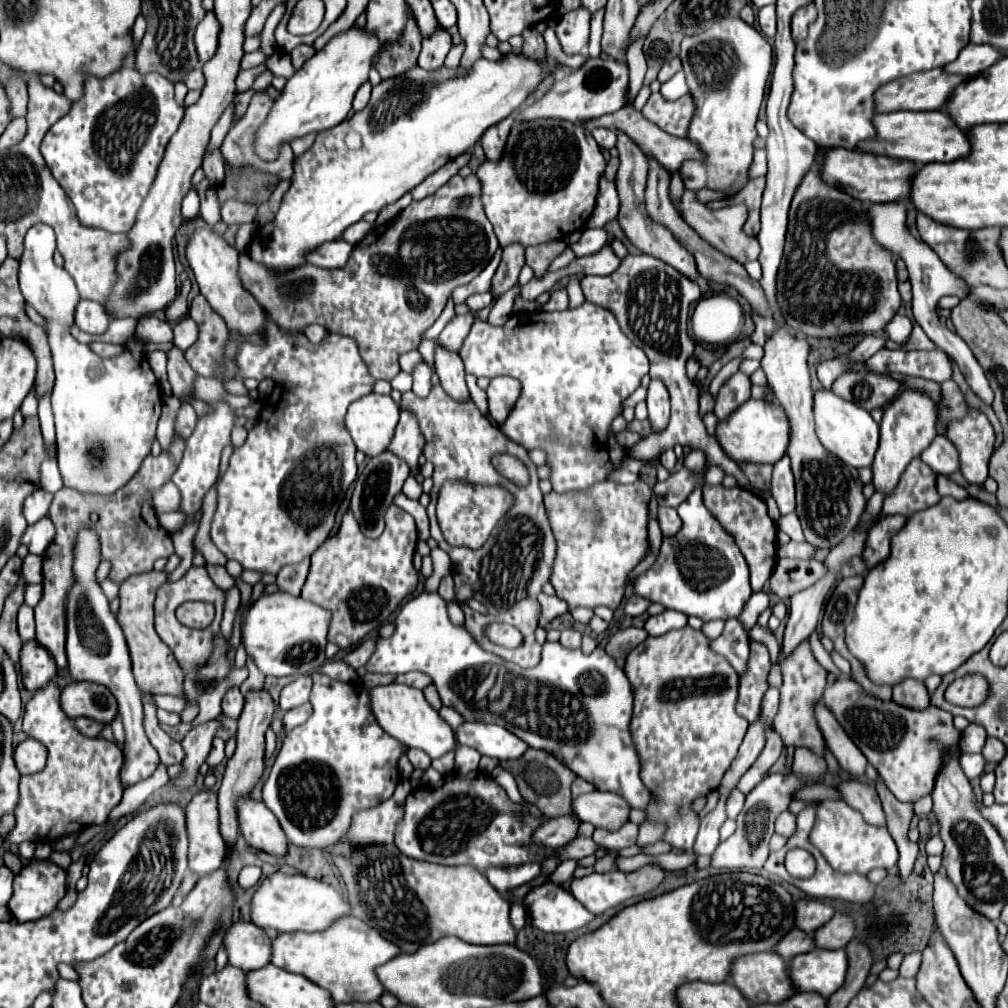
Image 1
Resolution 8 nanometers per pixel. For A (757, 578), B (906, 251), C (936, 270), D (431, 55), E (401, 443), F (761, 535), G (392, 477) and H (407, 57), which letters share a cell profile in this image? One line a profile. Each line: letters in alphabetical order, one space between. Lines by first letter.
A F
B C
D
E
G
H

